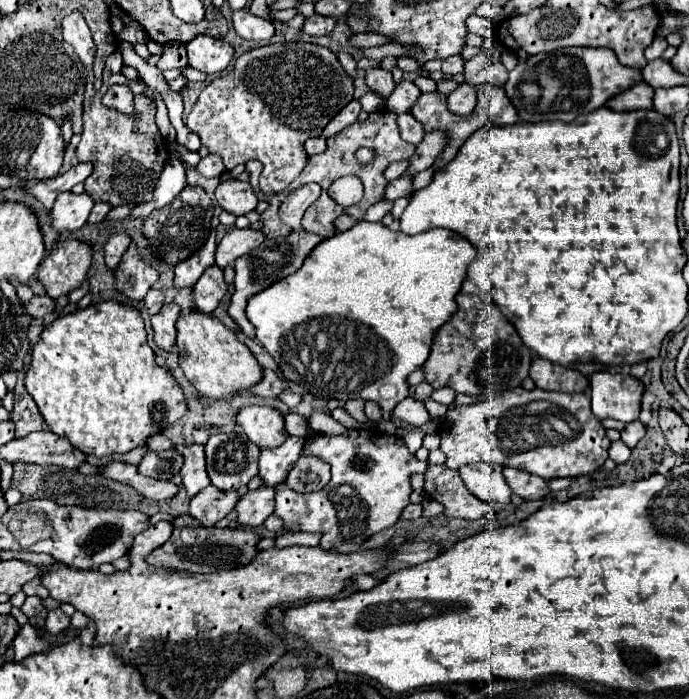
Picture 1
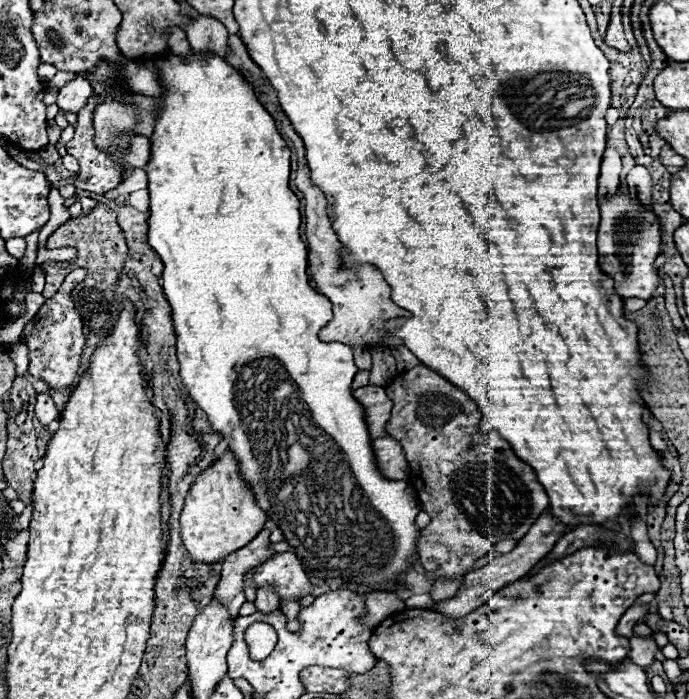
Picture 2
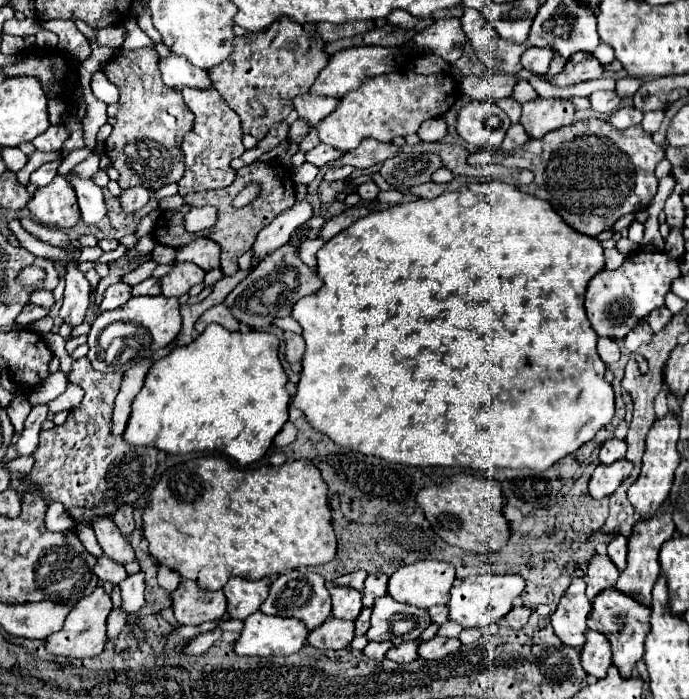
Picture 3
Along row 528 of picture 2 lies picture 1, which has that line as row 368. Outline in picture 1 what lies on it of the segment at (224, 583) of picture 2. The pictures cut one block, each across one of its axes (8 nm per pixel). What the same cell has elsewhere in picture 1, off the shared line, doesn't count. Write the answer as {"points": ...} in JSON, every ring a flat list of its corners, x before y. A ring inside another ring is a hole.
{"points":[[264,368,262,380,254,384,252,388,248,388,248,392,256,396,264,396,264,398,276,398,284,388,286,388,286,382,282,382,270,368]]}

